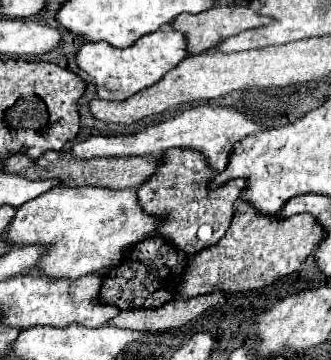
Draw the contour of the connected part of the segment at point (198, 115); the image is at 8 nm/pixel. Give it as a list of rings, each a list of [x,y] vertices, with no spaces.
[[[200,105],[192,107],[168,121],[162,121],[158,125],[146,127],[144,131],[138,131],[134,135],[114,135],[114,137],[88,137],[86,141],[80,141],[72,145],[70,155],[80,157],[80,159],[94,159],[94,157],[132,157],[132,155],[158,155],[164,149],[170,147],[184,147],[198,151],[206,155],[206,161],[210,163],[210,169],[214,171],[224,171],[230,151],[234,143],[238,143],[242,137],[258,131],[258,125],[246,115],[242,115],[236,109],[226,109],[226,107],[212,107],[212,105]]]

